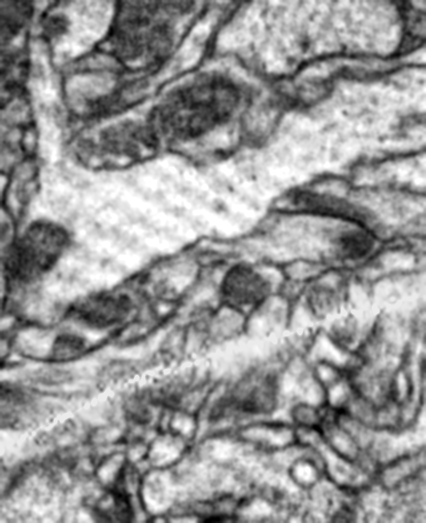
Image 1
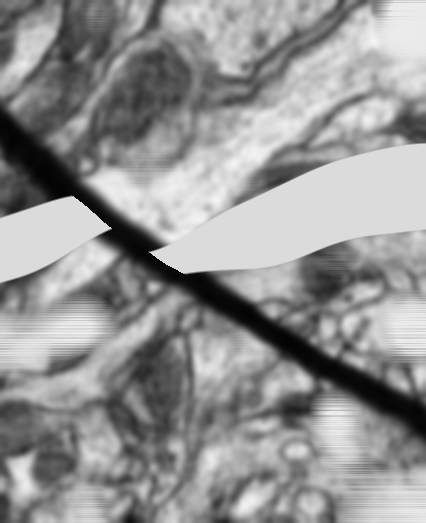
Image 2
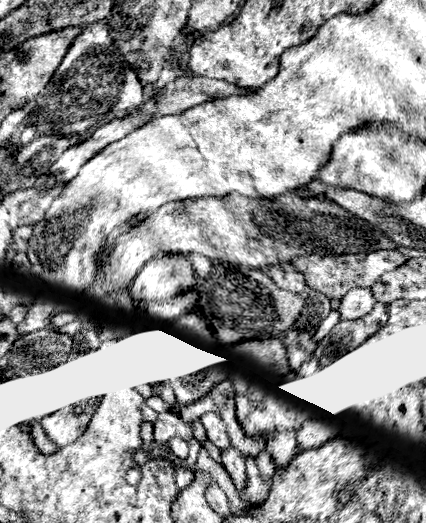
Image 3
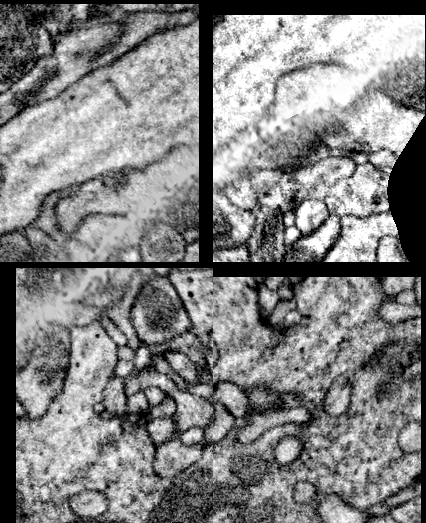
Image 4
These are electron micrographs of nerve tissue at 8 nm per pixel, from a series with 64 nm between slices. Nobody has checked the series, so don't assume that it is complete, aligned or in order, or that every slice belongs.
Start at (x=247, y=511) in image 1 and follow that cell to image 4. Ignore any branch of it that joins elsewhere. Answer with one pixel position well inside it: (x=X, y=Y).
(x=258, y=423)

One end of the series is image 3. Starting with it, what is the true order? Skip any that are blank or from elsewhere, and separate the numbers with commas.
3, 4, 2, 1

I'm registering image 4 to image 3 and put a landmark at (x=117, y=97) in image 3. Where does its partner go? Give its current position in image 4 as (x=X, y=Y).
(x=32, y=55)

